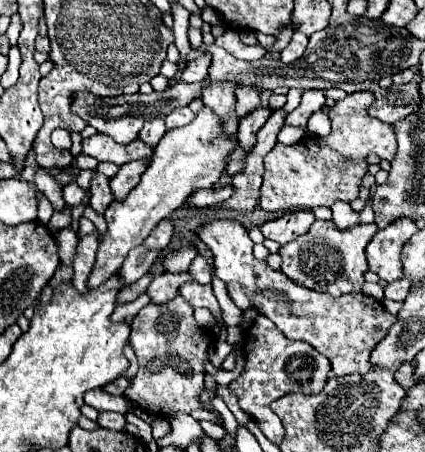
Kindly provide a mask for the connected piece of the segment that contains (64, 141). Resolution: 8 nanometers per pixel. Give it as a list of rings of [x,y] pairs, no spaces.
[[[55,130],[51,134],[51,140],[57,148],[67,148],[67,150],[71,148],[71,132],[67,132],[67,130]]]

